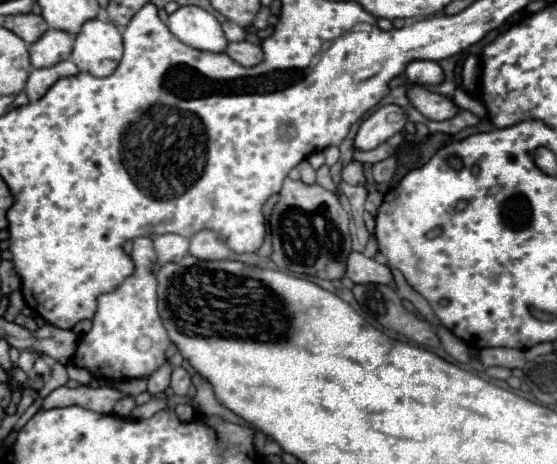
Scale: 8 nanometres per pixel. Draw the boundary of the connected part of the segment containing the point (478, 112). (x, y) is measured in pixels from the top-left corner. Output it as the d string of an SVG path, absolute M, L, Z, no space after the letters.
M458 87L453 96L453 100L461 109L469 110L474 113L480 119L486 118L488 116L485 106L478 100L472 98L464 90Z

